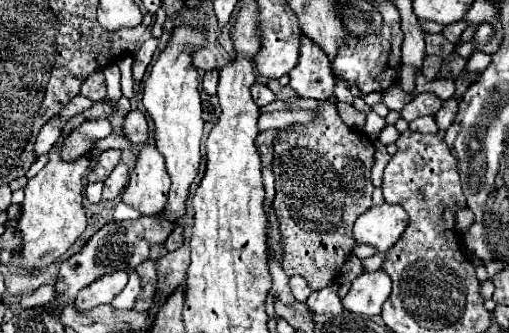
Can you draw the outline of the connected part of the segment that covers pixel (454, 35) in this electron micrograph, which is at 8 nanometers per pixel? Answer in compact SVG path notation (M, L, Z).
M459 21L459 23L453 23L453 25L447 25L447 27L443 27L443 35L445 35L451 43L457 43L459 37L461 37L461 33L465 31L465 27L467 27L465 21Z

